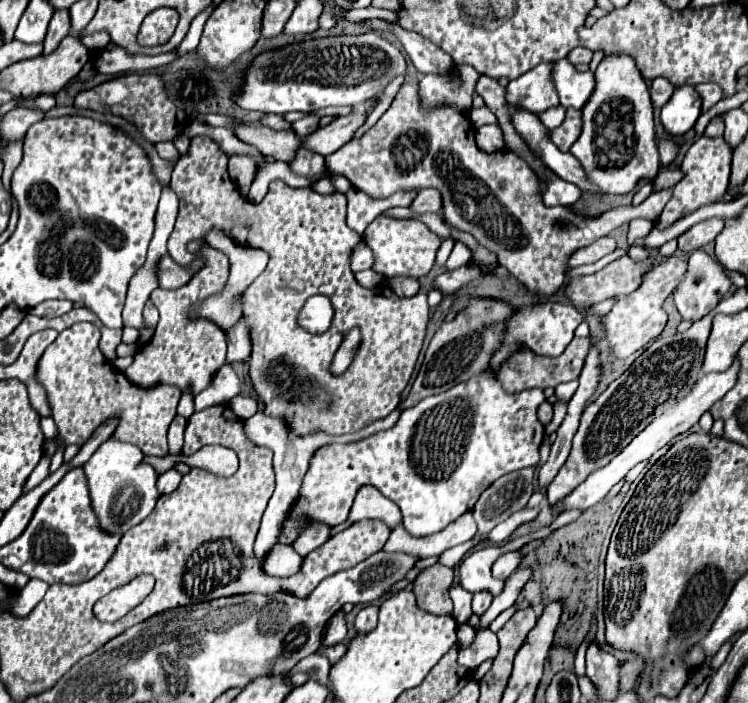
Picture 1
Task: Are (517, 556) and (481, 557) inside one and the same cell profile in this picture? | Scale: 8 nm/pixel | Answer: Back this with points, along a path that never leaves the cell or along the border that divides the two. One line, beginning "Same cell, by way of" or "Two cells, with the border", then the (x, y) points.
Two cells, with the border (505, 581), (493, 577), (491, 573), (492, 566), (500, 554), (519, 550)

